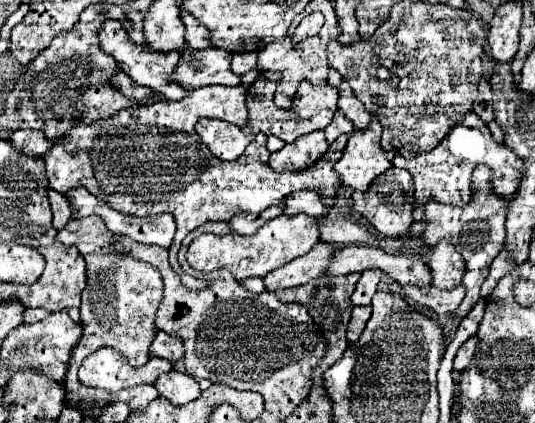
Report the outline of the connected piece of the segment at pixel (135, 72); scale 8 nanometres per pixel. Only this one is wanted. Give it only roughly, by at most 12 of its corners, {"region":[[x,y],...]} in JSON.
{"region":[[107,21],[99,45],[139,85],[169,101],[193,89],[169,85],[179,53],[137,47],[119,21]]}

